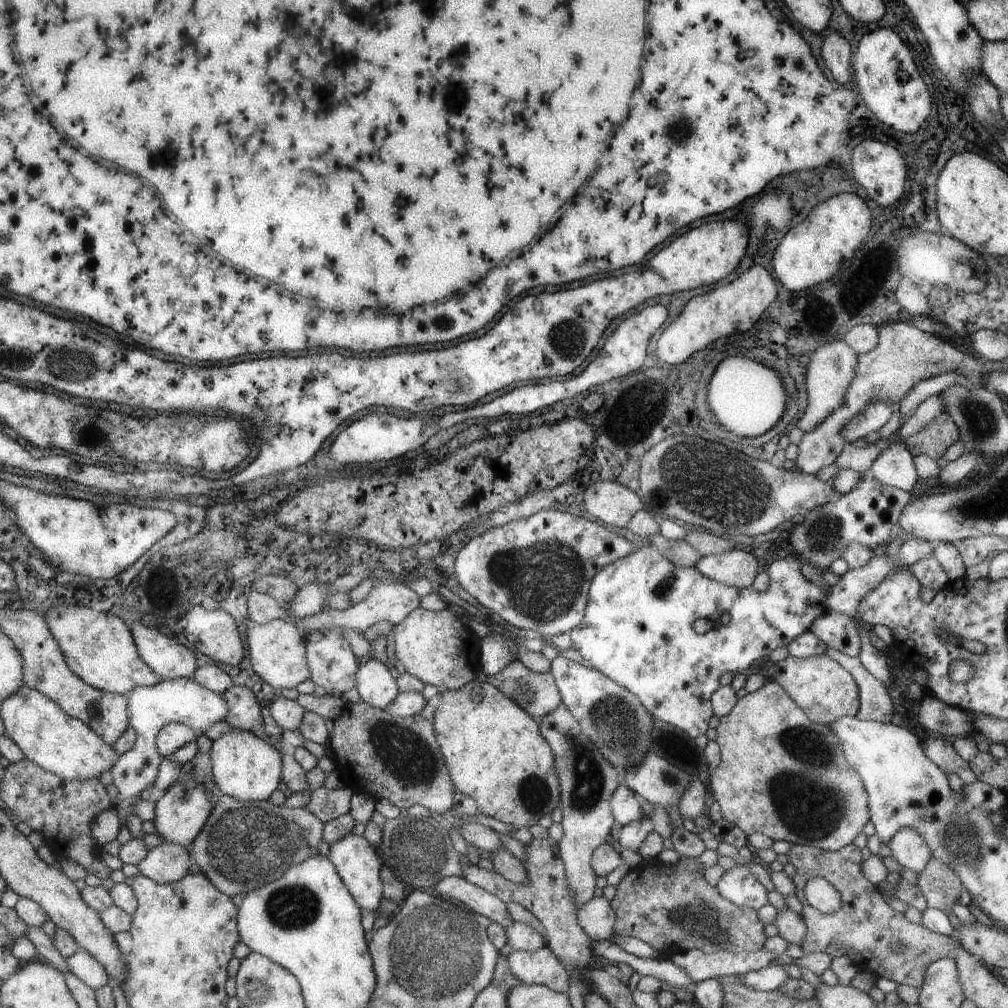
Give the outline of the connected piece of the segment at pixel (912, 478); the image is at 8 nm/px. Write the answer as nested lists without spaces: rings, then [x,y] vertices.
[[[893,441],[877,455],[870,472],[878,484],[909,493],[919,483],[912,460],[913,456],[905,444]]]

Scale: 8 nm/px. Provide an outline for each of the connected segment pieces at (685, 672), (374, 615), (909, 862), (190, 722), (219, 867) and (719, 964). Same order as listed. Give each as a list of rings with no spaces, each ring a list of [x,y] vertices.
[[[644,509],[633,514],[626,528],[643,538],[645,543],[638,545],[638,550],[633,553],[607,564],[591,578],[583,619],[568,633],[572,648],[579,652],[591,668],[635,694],[638,702],[657,720],[679,728],[691,739],[704,734],[712,716],[710,695],[720,686],[720,676],[725,672],[739,673],[753,661],[769,657],[773,650],[787,647],[810,628],[816,617],[827,611],[845,614],[856,623],[860,637],[858,660],[885,688],[892,684],[894,677],[890,658],[871,646],[867,627],[857,617],[856,607],[862,596],[877,587],[893,569],[898,566],[909,568],[918,560],[931,557],[932,542],[904,537],[897,554],[889,556],[880,551],[872,553],[863,566],[845,572],[827,594],[803,578],[800,572],[803,562],[797,555],[790,555],[775,560],[768,567],[766,574],[769,585],[763,593],[756,592],[752,586],[739,589],[727,587],[703,576],[694,567],[675,567],[647,543],[659,535],[660,529],[655,516]]]
[[[378,580],[374,582],[373,588],[370,592],[357,604],[349,606],[346,610],[339,611],[333,609],[326,609],[313,617],[304,617],[300,622],[295,625],[303,634],[309,634],[312,631],[317,631],[321,628],[333,628],[333,627],[343,627],[350,628],[353,631],[362,633],[369,628],[371,625],[385,621],[390,626],[398,624],[401,620],[407,617],[407,614],[420,607],[420,597],[409,588],[407,583],[397,583]]]
[[[900,829],[886,843],[895,862],[906,870],[919,875],[932,858],[930,849],[919,834],[910,829]]]
[[[191,678],[168,679],[154,686],[136,687],[125,698],[128,700],[130,728],[136,733],[133,748],[118,756],[110,769],[112,784],[121,794],[121,798],[137,797],[145,788],[153,788],[158,767],[164,760],[156,748],[159,730],[170,723],[187,726],[191,731],[203,733],[215,723],[222,722],[229,713],[226,700],[221,695],[205,689]]]
[[[220,795],[203,824],[200,833],[189,844],[193,869],[202,873],[211,885],[225,896],[244,896],[280,878],[292,865],[300,864],[318,853],[324,824],[304,807],[289,809],[284,805],[273,806],[268,800],[239,801]]]
[[[688,949],[670,951],[669,960],[683,970],[689,980],[699,983],[704,979],[715,979],[720,975],[739,977],[747,972],[766,968],[776,957],[773,952],[767,952],[765,949],[751,953],[719,950],[714,954],[704,954],[699,949]]]

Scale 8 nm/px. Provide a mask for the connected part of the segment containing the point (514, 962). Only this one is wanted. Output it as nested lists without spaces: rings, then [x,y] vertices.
[[[544,945],[535,951],[512,951],[508,957],[509,971],[525,985],[542,985],[557,993],[566,993],[568,975],[551,950]]]

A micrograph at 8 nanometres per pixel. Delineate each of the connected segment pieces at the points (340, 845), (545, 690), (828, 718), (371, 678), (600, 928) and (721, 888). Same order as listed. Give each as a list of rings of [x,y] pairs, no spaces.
[[[352,833],[329,846],[327,858],[333,864],[353,901],[360,910],[375,914],[382,900],[382,883],[379,879],[382,862],[375,854],[375,849],[369,846],[363,838]]]
[[[516,659],[486,680],[536,721],[553,713],[561,704],[550,674],[530,672]]]
[[[825,653],[810,658],[796,658],[789,655],[775,663],[773,679],[810,722],[829,725],[839,718],[857,715],[858,689],[853,678]]]
[[[369,660],[356,673],[360,700],[375,709],[385,709],[400,692],[389,668],[379,660]]]
[[[595,895],[576,910],[576,918],[590,940],[610,939],[615,921],[610,898],[605,899],[602,895],[599,897]]]
[[[737,863],[736,866],[721,874],[716,890],[728,902],[739,907],[757,911],[768,903],[764,886],[741,863]]]

